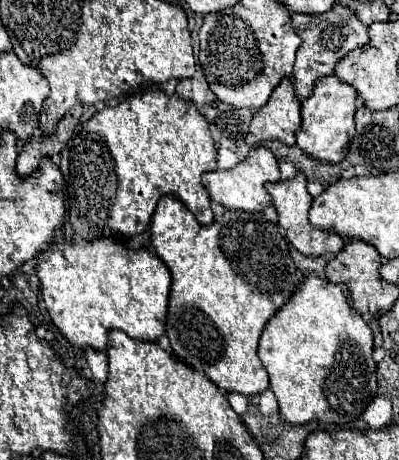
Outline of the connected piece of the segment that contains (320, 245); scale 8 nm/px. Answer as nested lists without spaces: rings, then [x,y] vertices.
[[[296,173],[294,179],[286,179],[286,181],[276,181],[276,183],[266,183],[268,193],[272,195],[272,203],[278,211],[278,223],[286,229],[286,237],[288,241],[306,257],[318,257],[324,253],[340,253],[340,249],[344,247],[344,239],[338,237],[336,233],[326,233],[324,229],[314,229],[308,221],[308,211],[310,211],[310,203],[312,197],[306,191],[306,177],[302,177],[302,173]]]

